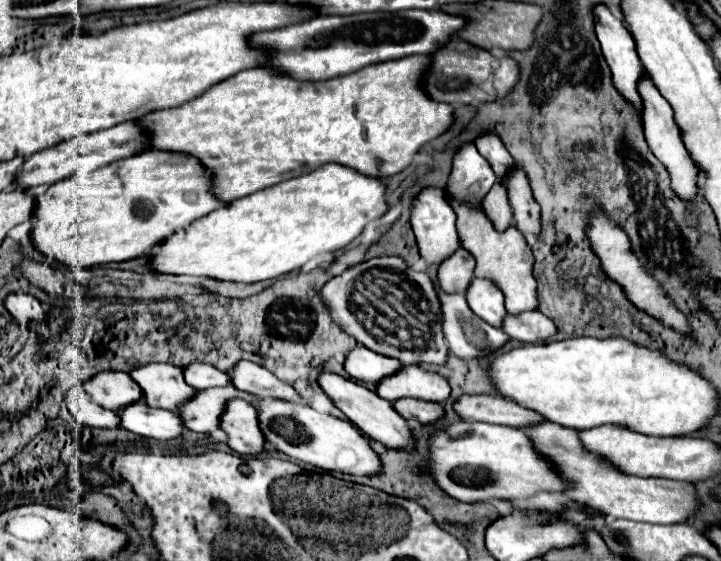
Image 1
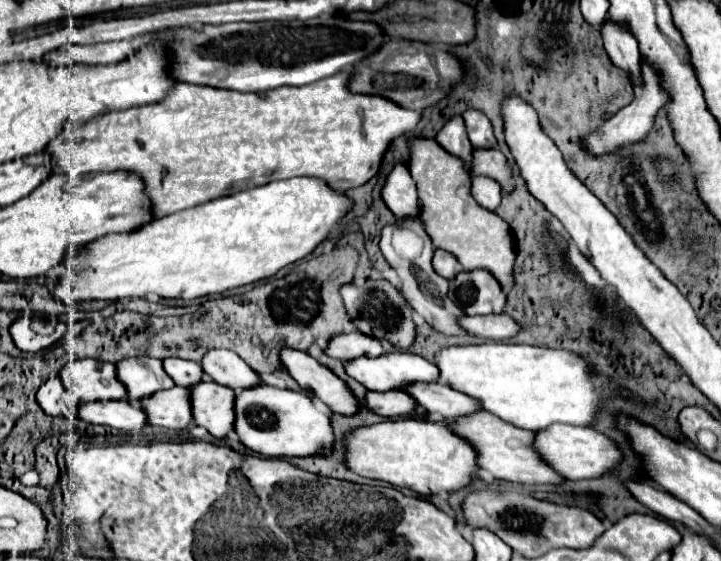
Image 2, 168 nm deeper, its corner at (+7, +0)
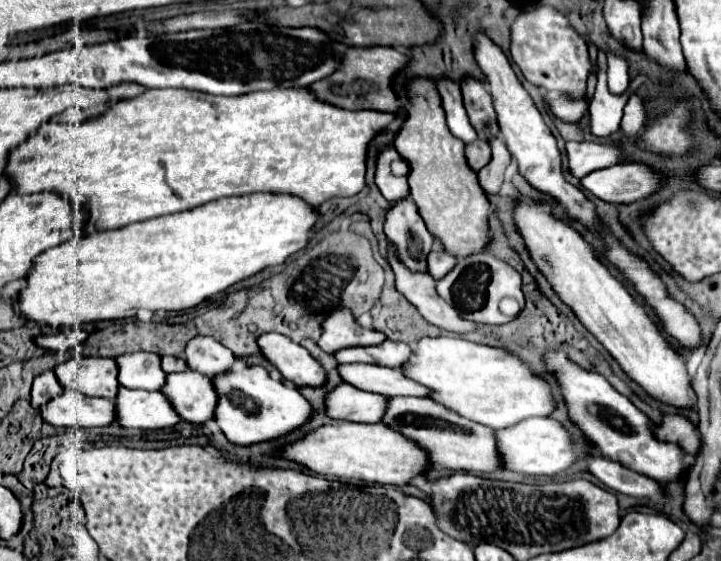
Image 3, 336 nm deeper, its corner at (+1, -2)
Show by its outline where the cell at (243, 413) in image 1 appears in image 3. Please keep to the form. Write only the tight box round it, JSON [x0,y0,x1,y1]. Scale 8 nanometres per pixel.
[161,370,217,424]

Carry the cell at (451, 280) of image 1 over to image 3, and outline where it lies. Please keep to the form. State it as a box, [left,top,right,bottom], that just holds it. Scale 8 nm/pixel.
[427,250,455,280]

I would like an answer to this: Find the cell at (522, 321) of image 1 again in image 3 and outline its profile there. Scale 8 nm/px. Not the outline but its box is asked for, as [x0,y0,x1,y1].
[387,244,473,332]

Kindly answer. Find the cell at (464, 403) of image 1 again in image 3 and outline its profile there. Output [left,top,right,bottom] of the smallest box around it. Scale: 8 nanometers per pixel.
[339,364,429,398]

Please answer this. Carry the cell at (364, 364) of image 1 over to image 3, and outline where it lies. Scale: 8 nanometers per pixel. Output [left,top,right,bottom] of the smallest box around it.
[319,310,385,354]

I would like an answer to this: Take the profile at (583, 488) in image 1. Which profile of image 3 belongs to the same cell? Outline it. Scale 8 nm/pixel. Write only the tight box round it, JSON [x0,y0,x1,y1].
[381,398,499,472]

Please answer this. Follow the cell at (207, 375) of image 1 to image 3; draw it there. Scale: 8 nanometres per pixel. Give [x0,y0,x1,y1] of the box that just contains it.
[161,356,187,374]

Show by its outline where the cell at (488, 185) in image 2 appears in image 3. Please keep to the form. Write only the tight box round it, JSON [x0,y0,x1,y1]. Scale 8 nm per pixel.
[477,138,509,194]

